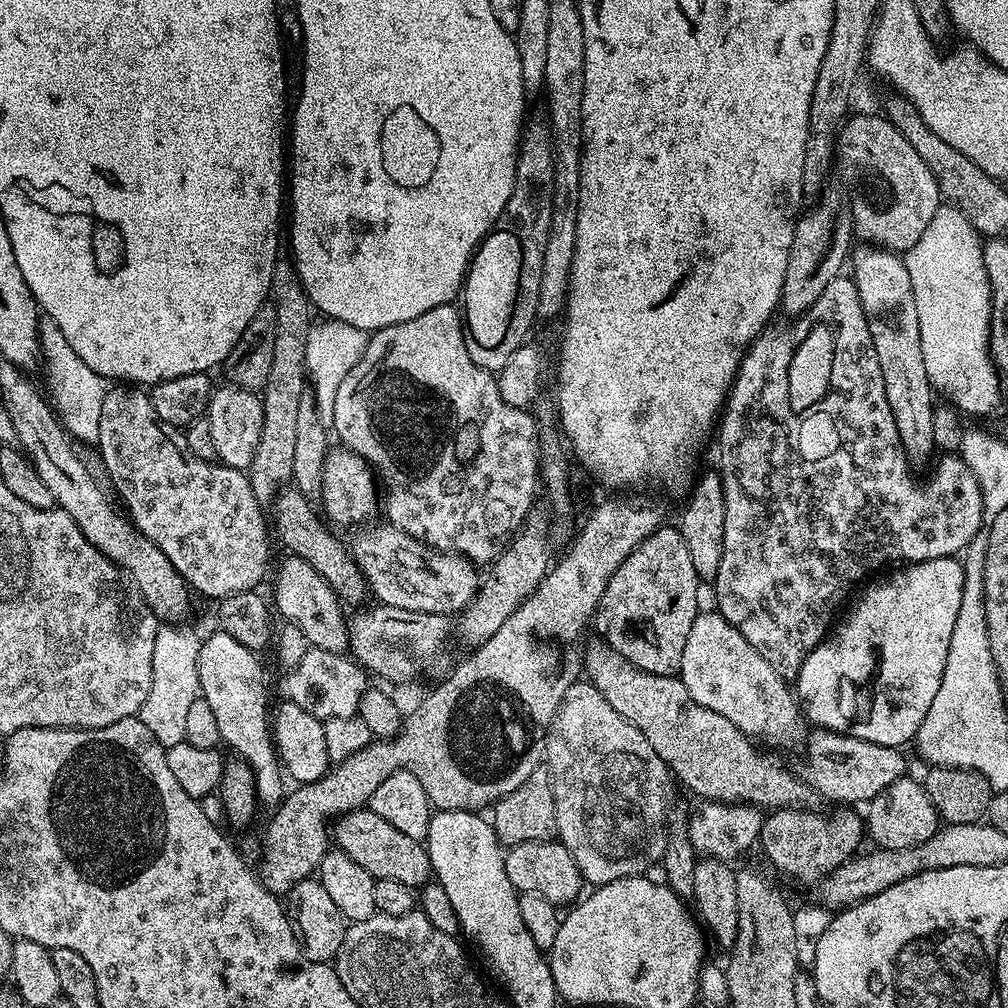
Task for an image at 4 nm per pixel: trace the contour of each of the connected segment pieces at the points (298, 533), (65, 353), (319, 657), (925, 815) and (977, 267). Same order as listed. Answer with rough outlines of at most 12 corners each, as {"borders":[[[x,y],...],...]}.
{"borders":[[[294,486],[274,499],[287,551],[341,601],[363,605],[364,575]],[[41,315],[47,399],[73,441],[100,439],[110,387]],[[309,647],[287,699],[322,721],[357,715],[369,673]],[[919,779],[895,780],[867,801],[877,849],[902,850],[936,833],[940,815]],[[942,206],[902,259],[922,358],[961,413],[1000,404],[982,238]]]}

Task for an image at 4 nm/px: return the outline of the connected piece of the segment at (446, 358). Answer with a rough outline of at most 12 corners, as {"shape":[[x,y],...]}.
{"shape":[[452,304],[371,333],[330,428],[391,527],[488,566],[540,427]]}

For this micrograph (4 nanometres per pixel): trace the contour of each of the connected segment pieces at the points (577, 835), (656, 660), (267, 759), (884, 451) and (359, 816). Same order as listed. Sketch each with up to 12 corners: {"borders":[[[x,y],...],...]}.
{"borders":[[[594,685],[548,731],[556,834],[585,881],[651,873],[670,773]],[[679,527],[614,570],[603,643],[638,670],[677,675],[702,608]],[[219,630],[198,654],[200,696],[257,801],[286,794],[259,655]],[[855,280],[718,420],[715,607],[783,678],[883,564],[986,524],[912,477]],[[355,808],[334,844],[377,880],[414,890],[433,879],[428,849]]]}

